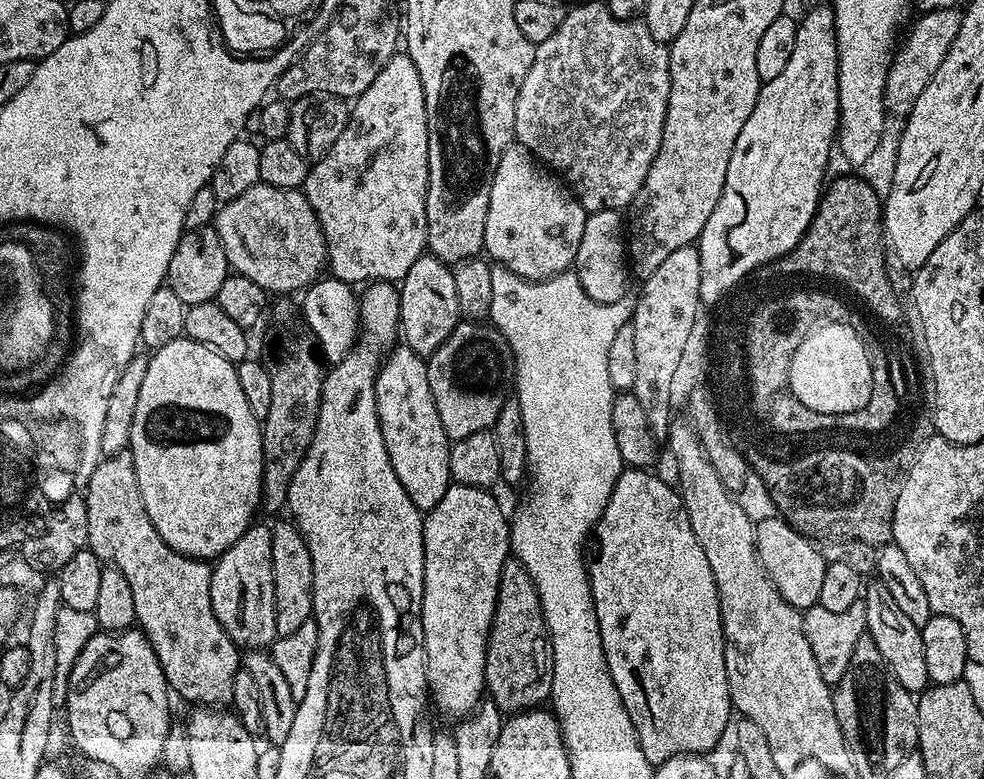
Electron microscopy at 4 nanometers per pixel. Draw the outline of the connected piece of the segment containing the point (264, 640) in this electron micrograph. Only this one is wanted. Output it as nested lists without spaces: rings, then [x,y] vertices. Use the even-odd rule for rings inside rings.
[[[253,523],[252,527],[230,546],[211,565],[212,577],[210,578],[210,602],[214,606],[214,618],[226,630],[226,634],[236,643],[241,650],[264,650],[276,639],[276,627],[274,626],[274,570],[270,558],[270,534],[271,527],[266,523]]]

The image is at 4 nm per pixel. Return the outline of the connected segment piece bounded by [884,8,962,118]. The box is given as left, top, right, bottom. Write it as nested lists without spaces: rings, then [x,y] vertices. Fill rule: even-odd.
[[[959,8],[934,10],[917,15],[916,25],[903,40],[891,58],[888,76],[885,78],[884,109],[889,117],[907,118],[914,102],[918,102],[918,94],[926,90],[930,78],[942,66],[942,58],[946,58],[946,50],[954,46],[954,38],[958,38],[958,26],[962,26],[962,12]]]

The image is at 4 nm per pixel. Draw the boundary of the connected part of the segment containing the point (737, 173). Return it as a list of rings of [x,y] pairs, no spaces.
[[[831,7],[810,9],[804,17],[802,15],[799,17],[796,29],[798,30],[798,38],[794,41],[794,50],[790,53],[790,59],[787,60],[782,74],[778,74],[778,78],[770,78],[761,83],[758,102],[754,102],[754,111],[750,114],[750,118],[746,118],[741,132],[738,134],[738,142],[734,142],[734,154],[730,154],[730,166],[726,166],[726,182],[722,186],[718,206],[714,206],[714,214],[710,214],[706,226],[702,226],[702,234],[698,241],[700,261],[702,262],[701,305],[716,304],[720,299],[723,301],[729,293],[744,284],[757,270],[787,256],[796,247],[796,243],[803,238],[805,230],[814,218],[816,207],[820,204],[822,189],[826,184],[828,160],[834,153],[834,141],[837,139],[837,128],[840,125],[838,58],[842,50],[836,41],[836,15],[832,12]]]

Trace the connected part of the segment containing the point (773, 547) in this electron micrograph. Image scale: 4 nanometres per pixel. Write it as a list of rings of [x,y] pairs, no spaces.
[[[771,514],[765,520],[757,519],[756,525],[756,553],[763,566],[765,574],[772,579],[772,585],[790,602],[790,606],[807,610],[820,603],[822,594],[822,577],[826,575],[828,564],[824,556],[815,548],[809,537],[792,528],[779,515]]]

